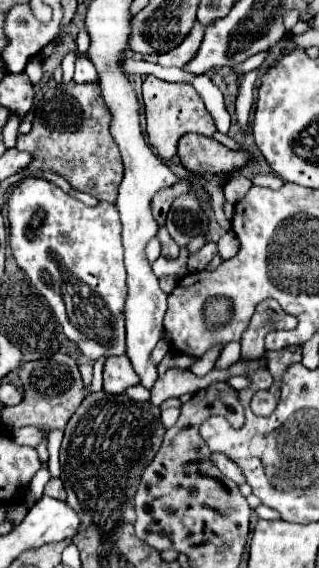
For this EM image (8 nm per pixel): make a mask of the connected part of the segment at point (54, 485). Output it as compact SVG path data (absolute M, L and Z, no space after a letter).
M52 478L52 480L46 484L44 494L46 494L46 496L52 496L52 498L58 498L58 500L66 500L66 490L62 488L62 480L60 480L60 478Z

